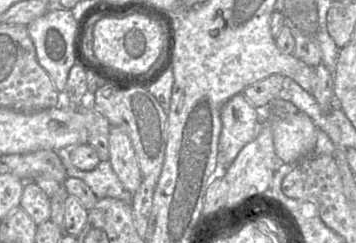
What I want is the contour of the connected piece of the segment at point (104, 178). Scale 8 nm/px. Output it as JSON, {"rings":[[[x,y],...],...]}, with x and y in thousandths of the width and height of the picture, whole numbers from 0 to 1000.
{"rings":[[[166,621],[163,634],[174,646],[185,720],[197,733],[228,737],[275,819],[326,815],[365,840],[371,798],[340,753],[306,663],[281,663],[267,695],[233,704],[197,671],[185,621]]]}

